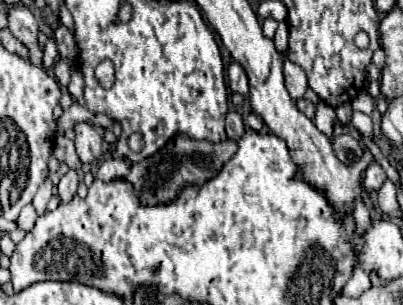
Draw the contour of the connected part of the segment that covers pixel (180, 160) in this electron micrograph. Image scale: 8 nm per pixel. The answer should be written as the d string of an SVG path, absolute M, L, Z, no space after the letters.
M174 136L164 148L160 148L160 152L148 156L148 160L132 164L132 170L126 180L134 184L144 204L166 204L178 194L182 186L204 184L206 180L214 178L220 168L236 154L236 150L238 142L228 138L220 144L212 144L208 140L188 140L186 136Z

